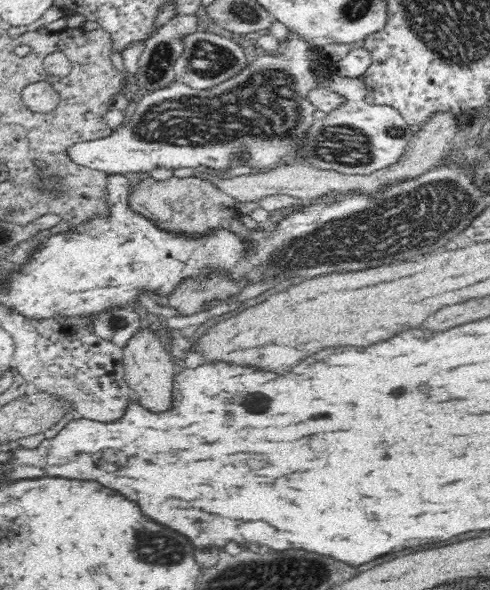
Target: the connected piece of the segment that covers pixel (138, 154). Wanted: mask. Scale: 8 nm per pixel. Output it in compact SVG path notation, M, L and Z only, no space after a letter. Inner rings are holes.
M289 33L288 43L281 43L280 52L280 56L263 55L259 52L246 69L210 89L197 90L184 82L172 80L164 87L148 91L141 96L128 124L118 127L106 137L72 144L65 149L65 154L71 163L98 169L107 174L128 171L149 173L156 166L180 169L205 165L212 170L240 164L257 167L256 171L266 171L279 165L276 162L286 153L293 153L297 159L295 151L301 146L300 139L315 121L312 112L316 109L306 99L307 91L314 86L320 86L317 83L319 77L322 74L332 74L332 71L329 67L330 60L324 58L323 52L304 44L295 33ZM238 151L250 151L252 157L248 155L248 161L241 163L239 159L235 159Z

